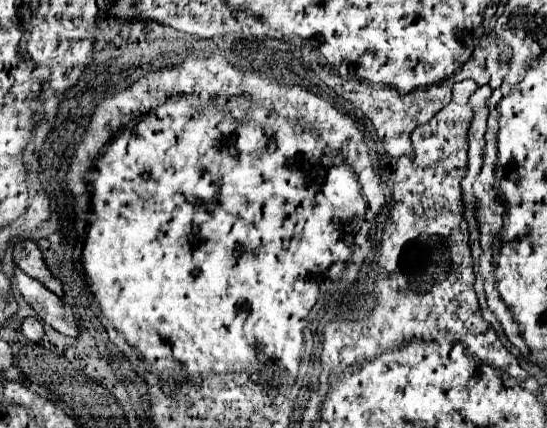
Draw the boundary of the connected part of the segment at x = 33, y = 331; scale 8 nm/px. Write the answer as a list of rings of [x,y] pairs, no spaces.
[[[25,317],[21,321],[21,333],[23,337],[27,337],[29,341],[39,341],[43,337],[43,325],[39,319],[35,317]]]

